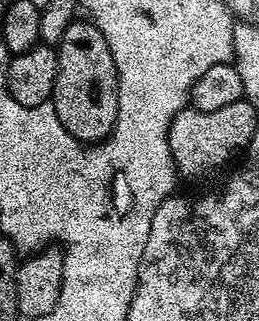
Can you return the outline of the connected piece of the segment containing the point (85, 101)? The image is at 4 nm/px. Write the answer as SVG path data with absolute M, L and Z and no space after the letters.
M73 22L56 45L58 69L52 103L64 130L89 145L110 135L118 121L118 67L104 34L92 22Z

